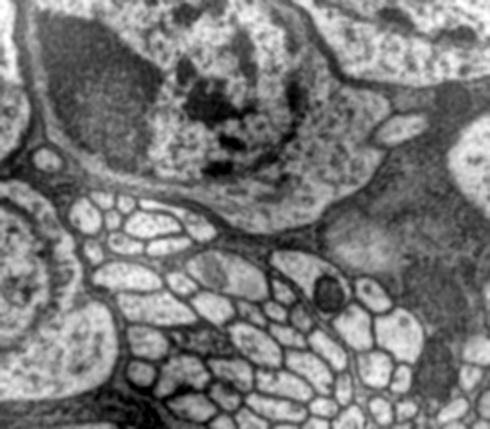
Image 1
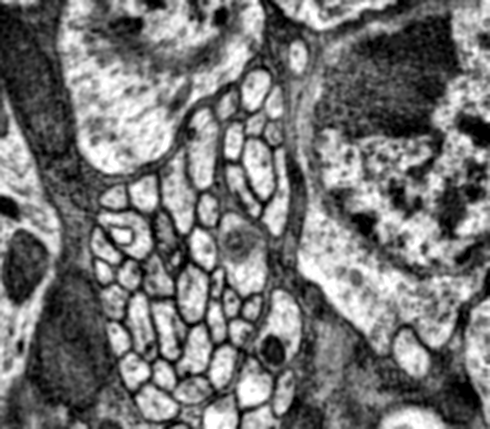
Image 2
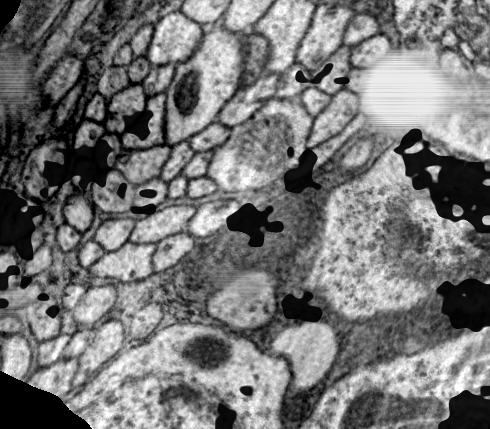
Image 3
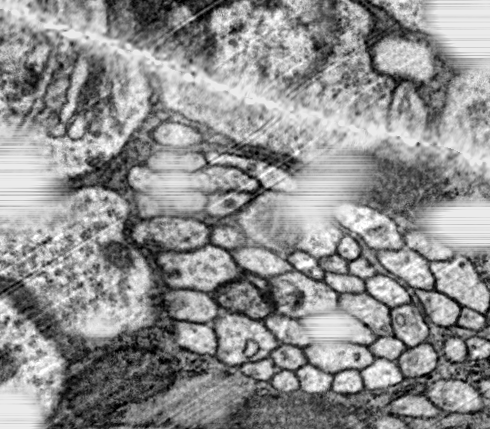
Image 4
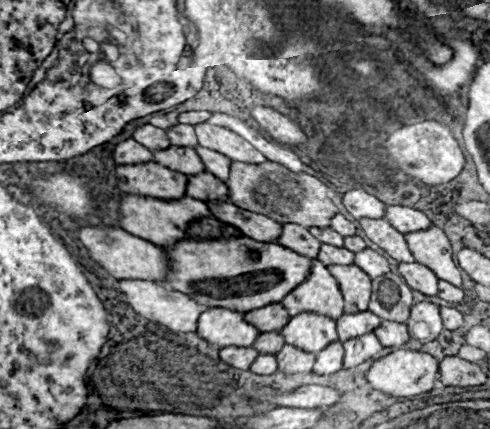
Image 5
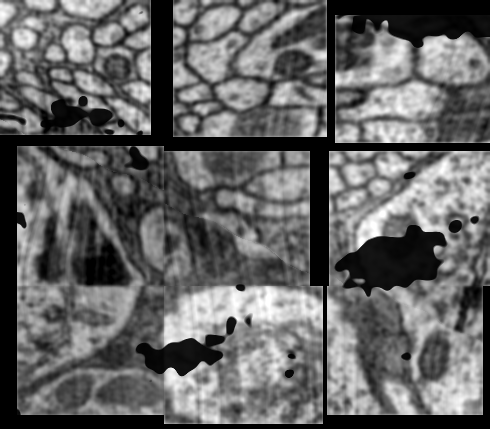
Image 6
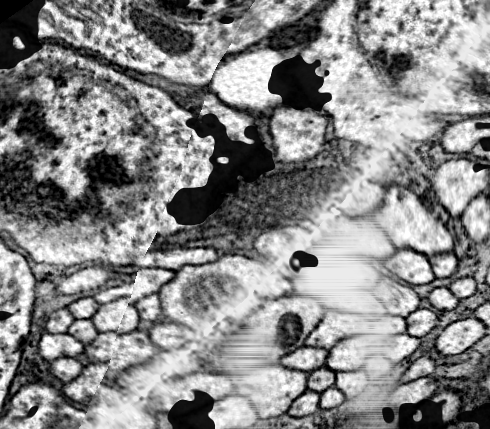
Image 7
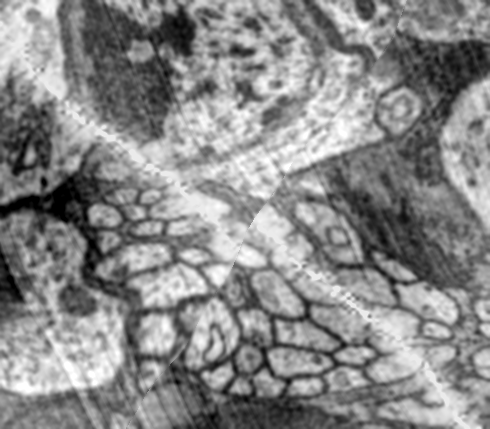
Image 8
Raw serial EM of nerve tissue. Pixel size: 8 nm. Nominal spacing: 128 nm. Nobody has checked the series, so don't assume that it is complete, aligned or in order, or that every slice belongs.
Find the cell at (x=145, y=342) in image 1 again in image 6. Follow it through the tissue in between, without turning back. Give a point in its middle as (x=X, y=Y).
(x=448, y=55)

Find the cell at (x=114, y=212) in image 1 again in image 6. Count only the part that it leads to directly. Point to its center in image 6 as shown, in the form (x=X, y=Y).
(x=355, y=174)

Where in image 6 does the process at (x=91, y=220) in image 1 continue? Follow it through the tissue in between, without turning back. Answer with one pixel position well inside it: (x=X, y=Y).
(x=389, y=165)

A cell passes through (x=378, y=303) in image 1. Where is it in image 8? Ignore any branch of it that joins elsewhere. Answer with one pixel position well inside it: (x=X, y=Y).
(x=394, y=269)

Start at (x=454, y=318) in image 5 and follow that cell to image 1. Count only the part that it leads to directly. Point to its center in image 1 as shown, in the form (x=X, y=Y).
(x=406, y=410)

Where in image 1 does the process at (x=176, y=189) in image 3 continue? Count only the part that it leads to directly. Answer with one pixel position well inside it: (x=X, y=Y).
(x=298, y=316)

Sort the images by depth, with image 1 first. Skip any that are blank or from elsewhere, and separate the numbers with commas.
1, 2, 8, 4, 7, 3, 5, 6

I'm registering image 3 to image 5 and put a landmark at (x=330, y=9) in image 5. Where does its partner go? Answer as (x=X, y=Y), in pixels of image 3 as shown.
(x=410, y=293)

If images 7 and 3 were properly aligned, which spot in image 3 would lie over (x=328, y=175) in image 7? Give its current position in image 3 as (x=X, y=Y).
(x=195, y=294)

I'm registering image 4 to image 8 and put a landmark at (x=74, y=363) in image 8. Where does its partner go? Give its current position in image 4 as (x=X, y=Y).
(x=126, y=319)

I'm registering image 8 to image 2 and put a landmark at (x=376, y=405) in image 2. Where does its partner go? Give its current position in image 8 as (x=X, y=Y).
(x=445, y=170)

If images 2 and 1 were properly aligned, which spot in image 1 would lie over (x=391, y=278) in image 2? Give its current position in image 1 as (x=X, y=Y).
(x=290, y=145)

